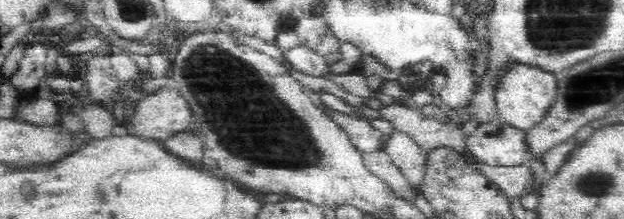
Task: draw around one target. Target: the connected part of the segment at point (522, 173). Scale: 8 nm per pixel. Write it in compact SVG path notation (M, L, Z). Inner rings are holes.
M465 152L459 154L463 158L463 164L467 164L481 178L493 183L507 198L520 199L532 185L529 165L492 166L478 162L473 156L469 156Z

